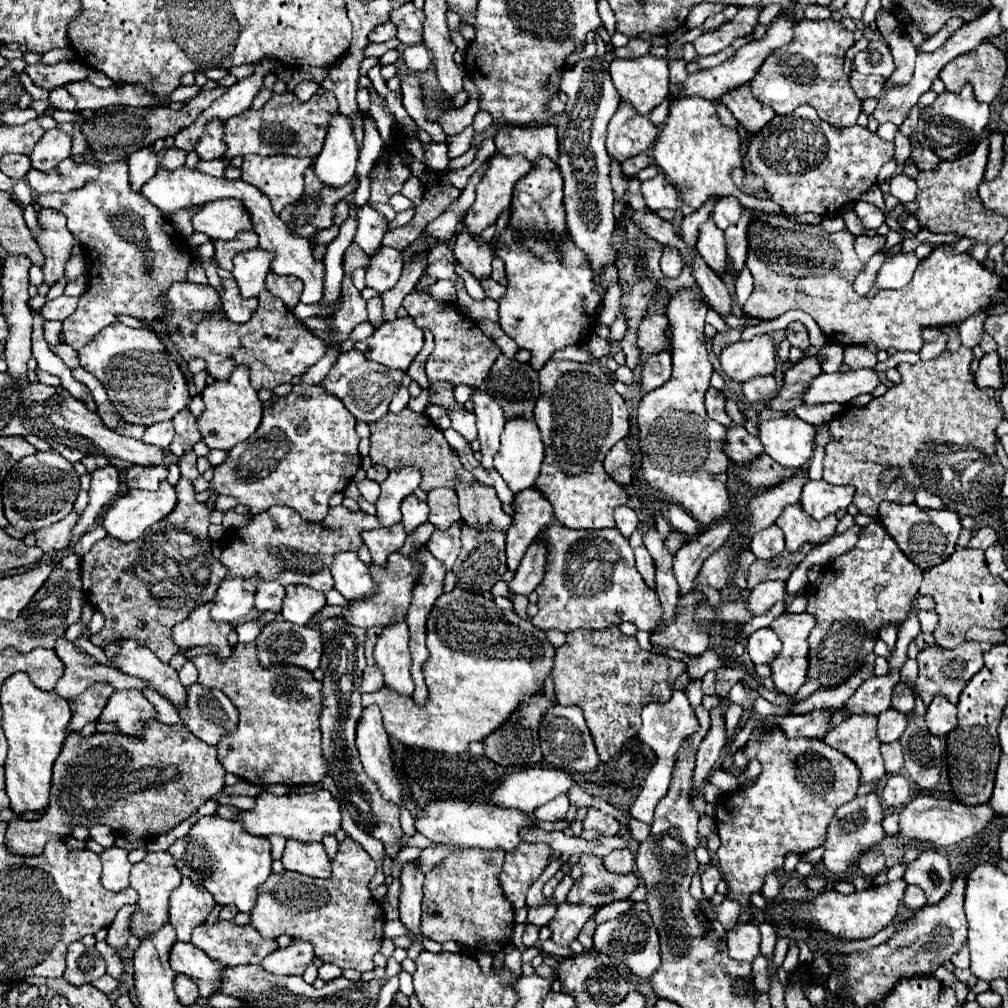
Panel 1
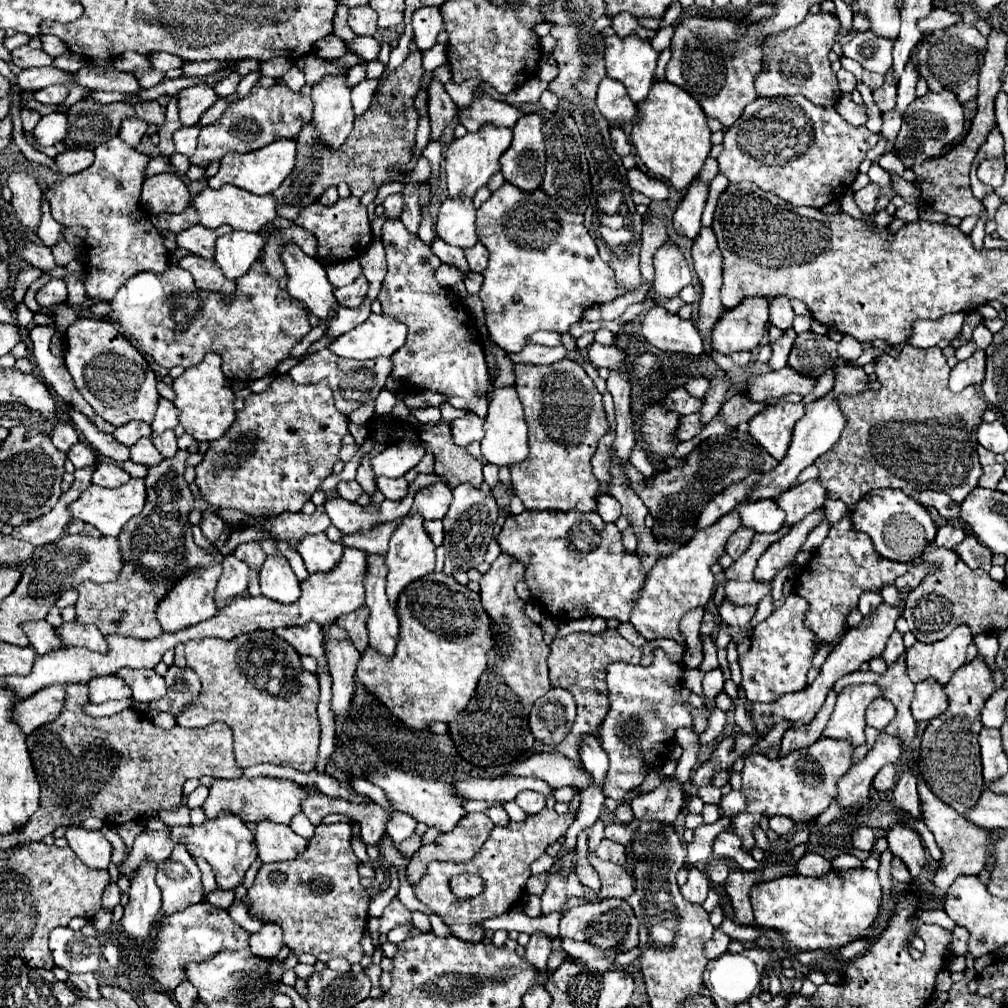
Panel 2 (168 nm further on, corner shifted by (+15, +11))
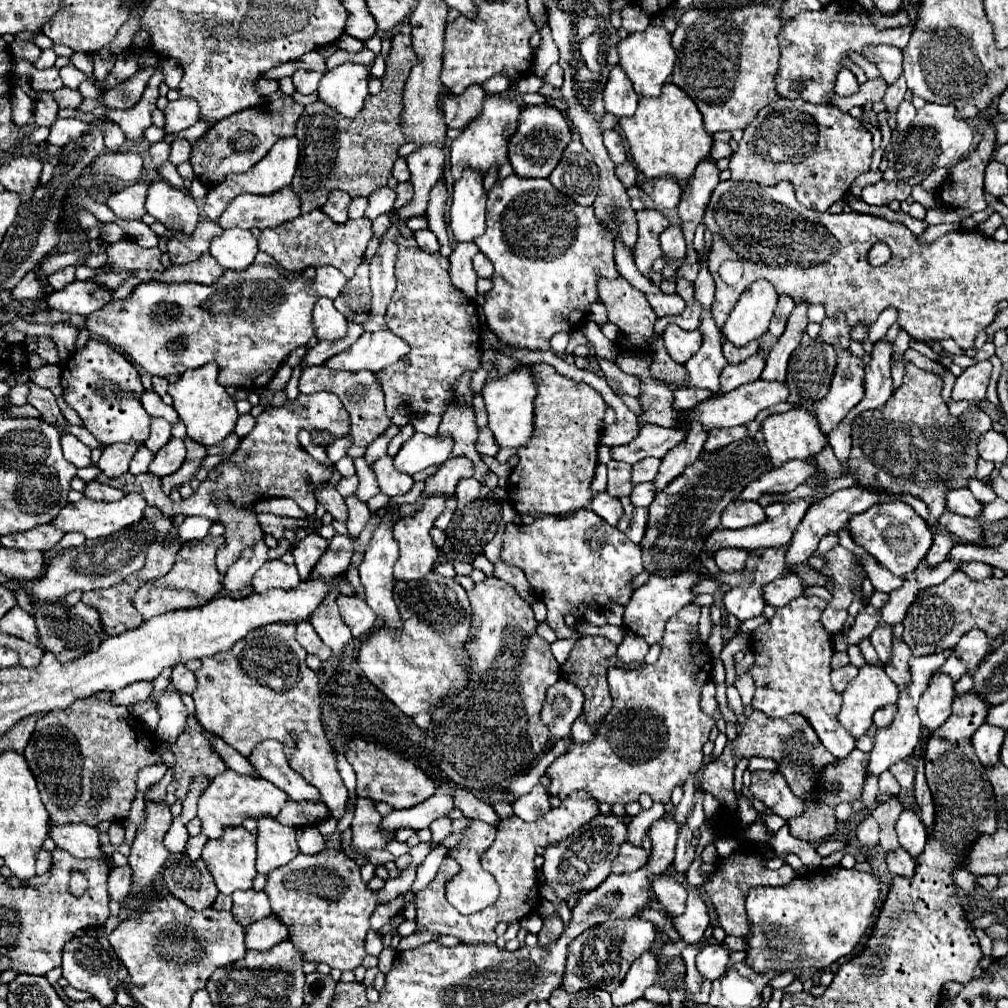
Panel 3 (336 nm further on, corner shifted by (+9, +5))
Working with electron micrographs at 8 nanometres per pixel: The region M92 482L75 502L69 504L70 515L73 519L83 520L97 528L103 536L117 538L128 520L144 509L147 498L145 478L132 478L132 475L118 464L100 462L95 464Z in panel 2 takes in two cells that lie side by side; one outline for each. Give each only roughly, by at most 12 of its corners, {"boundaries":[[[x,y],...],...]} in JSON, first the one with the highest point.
{"boundaries":[[[95,464],[92,482],[103,488],[126,484],[132,475],[118,464]],[[145,478],[92,484],[69,504],[73,519],[117,538],[144,509]]]}

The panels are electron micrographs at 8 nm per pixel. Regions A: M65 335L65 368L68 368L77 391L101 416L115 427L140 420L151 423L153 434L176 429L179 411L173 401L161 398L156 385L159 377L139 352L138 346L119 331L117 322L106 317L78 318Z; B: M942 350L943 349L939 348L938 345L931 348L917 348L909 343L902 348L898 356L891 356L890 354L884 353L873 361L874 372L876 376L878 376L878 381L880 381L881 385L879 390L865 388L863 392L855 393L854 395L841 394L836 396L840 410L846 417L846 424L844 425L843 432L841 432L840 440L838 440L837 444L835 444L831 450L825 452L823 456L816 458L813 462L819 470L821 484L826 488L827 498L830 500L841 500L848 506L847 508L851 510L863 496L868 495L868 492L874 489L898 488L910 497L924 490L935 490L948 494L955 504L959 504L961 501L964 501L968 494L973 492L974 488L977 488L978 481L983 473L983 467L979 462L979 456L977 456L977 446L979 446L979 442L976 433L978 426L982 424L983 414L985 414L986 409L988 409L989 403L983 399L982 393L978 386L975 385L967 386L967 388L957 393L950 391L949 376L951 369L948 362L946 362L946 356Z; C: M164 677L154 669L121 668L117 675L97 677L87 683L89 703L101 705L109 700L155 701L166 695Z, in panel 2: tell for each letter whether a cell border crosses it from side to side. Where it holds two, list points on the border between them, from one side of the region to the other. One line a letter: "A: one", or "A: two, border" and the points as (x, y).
A: two, border (160, 396), (156, 410), (151, 423)
B: one
C: two, border (117, 675), (131, 689), (131, 696), (133, 698)

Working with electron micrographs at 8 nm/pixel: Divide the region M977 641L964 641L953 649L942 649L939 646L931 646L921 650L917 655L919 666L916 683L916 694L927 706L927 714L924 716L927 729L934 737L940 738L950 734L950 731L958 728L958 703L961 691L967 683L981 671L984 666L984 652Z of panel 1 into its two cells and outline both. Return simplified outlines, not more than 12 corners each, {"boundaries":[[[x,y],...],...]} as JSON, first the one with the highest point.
{"boundaries":[[[977,641],[931,646],[916,658],[916,694],[925,706],[958,703],[984,666]],[[936,695],[924,716],[927,729],[940,738],[958,728],[958,709]]]}

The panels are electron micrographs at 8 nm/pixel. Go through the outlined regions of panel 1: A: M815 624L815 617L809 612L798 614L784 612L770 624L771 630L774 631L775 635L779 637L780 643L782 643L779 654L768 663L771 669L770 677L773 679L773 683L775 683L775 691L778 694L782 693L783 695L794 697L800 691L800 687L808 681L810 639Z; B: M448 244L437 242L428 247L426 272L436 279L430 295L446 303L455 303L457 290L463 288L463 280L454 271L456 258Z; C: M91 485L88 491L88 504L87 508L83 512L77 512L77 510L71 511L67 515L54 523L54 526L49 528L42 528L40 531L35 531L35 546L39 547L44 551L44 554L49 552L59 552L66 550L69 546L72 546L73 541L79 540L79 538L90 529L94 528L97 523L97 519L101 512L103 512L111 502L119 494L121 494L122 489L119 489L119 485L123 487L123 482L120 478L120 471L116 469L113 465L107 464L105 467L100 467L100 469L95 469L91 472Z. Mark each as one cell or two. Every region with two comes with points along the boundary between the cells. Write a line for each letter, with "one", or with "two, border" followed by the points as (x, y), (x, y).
A: one
B: two, border (436, 280), (449, 278), (458, 289)
C: two, border (82, 512), (71, 531), (71, 538), (73, 540)

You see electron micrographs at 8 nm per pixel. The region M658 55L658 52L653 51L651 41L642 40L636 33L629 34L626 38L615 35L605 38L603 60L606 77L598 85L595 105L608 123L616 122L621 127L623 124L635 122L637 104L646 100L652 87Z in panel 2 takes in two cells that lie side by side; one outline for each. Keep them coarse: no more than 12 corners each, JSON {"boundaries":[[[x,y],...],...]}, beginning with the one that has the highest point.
{"boundaries":[[[636,33],[608,36],[606,77],[646,100],[659,53]],[[608,77],[595,105],[608,123],[635,122],[637,104],[624,84]]]}

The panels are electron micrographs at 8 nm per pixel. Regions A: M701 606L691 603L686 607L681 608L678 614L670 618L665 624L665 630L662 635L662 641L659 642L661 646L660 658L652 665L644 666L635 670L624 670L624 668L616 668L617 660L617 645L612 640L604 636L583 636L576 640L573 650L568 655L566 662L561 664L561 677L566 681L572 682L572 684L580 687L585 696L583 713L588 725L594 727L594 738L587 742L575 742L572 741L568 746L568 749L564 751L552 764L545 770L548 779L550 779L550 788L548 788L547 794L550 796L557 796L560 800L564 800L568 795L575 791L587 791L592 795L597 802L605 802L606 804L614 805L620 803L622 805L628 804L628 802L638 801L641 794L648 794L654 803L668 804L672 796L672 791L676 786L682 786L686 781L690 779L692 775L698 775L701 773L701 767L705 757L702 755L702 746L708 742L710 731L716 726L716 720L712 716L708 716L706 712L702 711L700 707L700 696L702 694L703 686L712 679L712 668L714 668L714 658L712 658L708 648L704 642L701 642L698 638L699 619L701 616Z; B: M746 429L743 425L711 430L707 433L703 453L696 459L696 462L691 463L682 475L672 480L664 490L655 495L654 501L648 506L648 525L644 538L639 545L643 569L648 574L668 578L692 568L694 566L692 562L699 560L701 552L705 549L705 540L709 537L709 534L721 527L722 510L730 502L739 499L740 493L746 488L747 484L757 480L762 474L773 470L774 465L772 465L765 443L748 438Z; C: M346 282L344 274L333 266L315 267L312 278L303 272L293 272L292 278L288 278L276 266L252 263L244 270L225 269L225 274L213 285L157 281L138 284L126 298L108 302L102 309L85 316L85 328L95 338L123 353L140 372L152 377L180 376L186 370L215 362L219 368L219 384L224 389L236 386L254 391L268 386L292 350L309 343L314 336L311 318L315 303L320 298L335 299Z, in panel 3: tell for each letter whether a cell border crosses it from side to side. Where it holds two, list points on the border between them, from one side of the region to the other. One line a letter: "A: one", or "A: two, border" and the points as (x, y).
A: two, border (615, 666), (612, 666), (606, 672), (608, 691), (612, 700), (611, 707), (593, 726)
B: two, border (747, 437), (733, 441), (711, 453), (703, 453)
C: one

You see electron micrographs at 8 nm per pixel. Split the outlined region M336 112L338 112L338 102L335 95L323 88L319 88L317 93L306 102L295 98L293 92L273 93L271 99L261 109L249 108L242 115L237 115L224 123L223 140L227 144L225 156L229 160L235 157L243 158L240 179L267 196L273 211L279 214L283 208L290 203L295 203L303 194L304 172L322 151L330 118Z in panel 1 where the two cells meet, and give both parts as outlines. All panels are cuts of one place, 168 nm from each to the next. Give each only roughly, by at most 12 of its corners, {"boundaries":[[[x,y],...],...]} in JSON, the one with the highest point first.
{"boundaries":[[[273,93],[224,123],[225,156],[317,158],[334,94]],[[245,155],[242,181],[279,214],[304,191],[313,159]]]}

